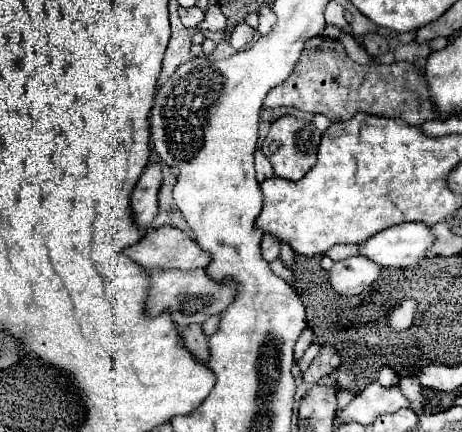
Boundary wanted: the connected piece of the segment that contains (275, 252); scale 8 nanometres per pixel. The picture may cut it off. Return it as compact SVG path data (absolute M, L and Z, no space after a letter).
M263 235L263 241L261 241L261 255L267 263L275 261L279 257L279 247L281 243L277 239L271 239L269 235Z

